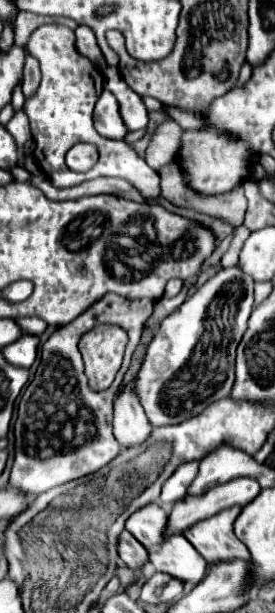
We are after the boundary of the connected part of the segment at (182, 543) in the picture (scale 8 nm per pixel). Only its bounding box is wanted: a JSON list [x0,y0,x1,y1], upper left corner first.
[150,535,206,583]

